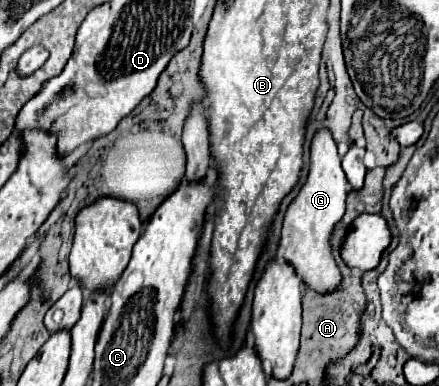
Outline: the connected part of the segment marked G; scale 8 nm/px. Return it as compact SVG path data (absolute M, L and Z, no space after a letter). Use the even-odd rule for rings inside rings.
M328 128L316 130L310 144L310 172L284 214L282 238L278 244L280 258L288 260L302 280L316 292L332 292L340 284L340 270L330 254L330 232L344 214L344 202L348 194L348 180L340 166L340 154L332 132Z

